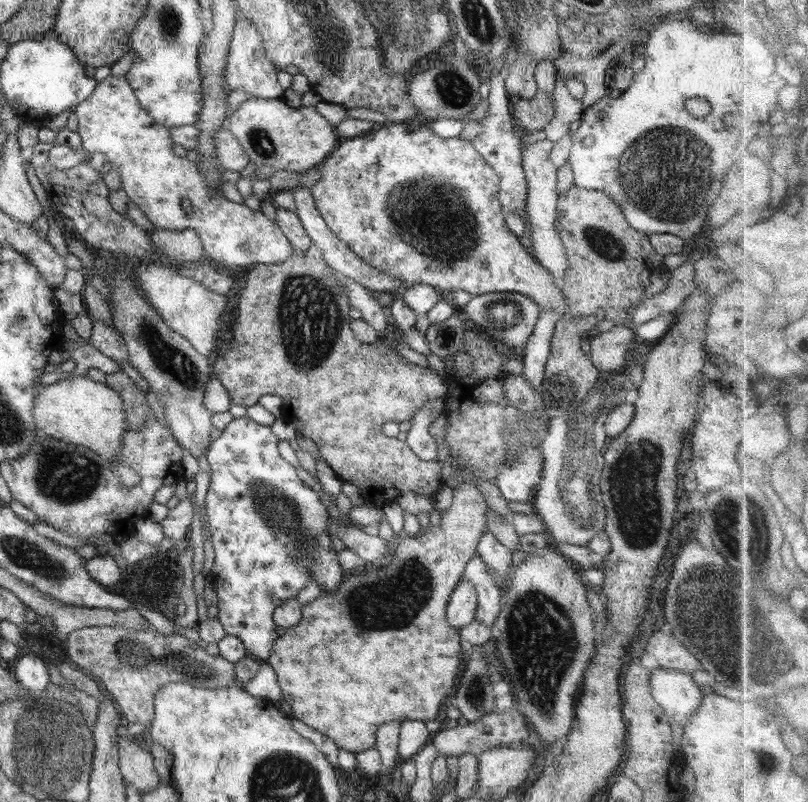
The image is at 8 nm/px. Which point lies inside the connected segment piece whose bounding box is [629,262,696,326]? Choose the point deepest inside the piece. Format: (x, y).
(681, 283)

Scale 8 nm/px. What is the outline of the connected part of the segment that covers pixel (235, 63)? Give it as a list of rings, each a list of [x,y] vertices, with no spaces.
[[[244,18],[238,19],[235,23],[233,38],[230,42],[228,61],[226,61],[225,80],[226,91],[228,92],[228,112],[226,118],[232,115],[234,109],[250,98],[282,99],[284,90],[277,80],[277,69],[272,62],[266,59],[263,43],[256,31],[256,27],[251,25]]]

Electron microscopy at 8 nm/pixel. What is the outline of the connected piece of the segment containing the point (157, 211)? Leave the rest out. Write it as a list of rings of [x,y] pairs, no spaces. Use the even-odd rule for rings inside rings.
[[[111,75],[102,80],[97,84],[94,93],[84,102],[80,102],[73,112],[78,117],[76,132],[82,140],[81,148],[74,151],[67,145],[54,146],[48,154],[48,161],[54,168],[66,170],[85,163],[86,153],[90,153],[90,159],[94,153],[102,153],[106,156],[105,172],[112,167],[120,172],[120,182],[128,195],[128,200],[142,209],[156,229],[183,231],[192,228],[200,238],[206,254],[214,259],[214,265],[223,271],[233,266],[249,266],[249,264],[280,264],[288,260],[288,256],[298,252],[294,250],[278,223],[269,220],[262,211],[251,210],[244,203],[232,202],[224,195],[210,193],[210,188],[197,166],[189,162],[188,158],[180,158],[174,154],[174,144],[168,129],[154,121],[148,112],[140,107],[140,101],[125,77]]]

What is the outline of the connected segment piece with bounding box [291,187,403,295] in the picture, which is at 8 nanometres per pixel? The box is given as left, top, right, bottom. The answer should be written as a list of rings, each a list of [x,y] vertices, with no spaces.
[[[296,187],[291,190],[294,195],[294,200],[296,201],[295,213],[301,220],[302,226],[306,229],[308,236],[313,240],[314,250],[320,254],[320,256],[325,260],[325,262],[330,266],[335,272],[343,274],[344,276],[354,280],[357,284],[364,286],[367,290],[375,293],[375,295],[388,292],[398,295],[402,291],[403,284],[394,279],[392,275],[380,271],[380,269],[366,263],[360,255],[357,255],[346,243],[342,242],[330,227],[326,225],[324,217],[318,213],[316,210],[316,203],[312,195],[310,195],[310,189],[306,187]]]

